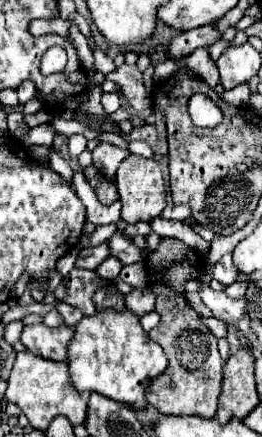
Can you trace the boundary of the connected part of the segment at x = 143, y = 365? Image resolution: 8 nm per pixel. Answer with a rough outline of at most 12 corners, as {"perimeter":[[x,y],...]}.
{"perimeter":[[133,311],[83,317],[67,347],[77,391],[143,409],[167,357]]}

